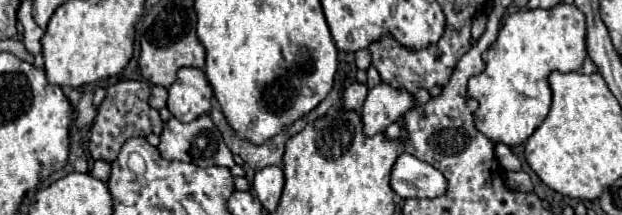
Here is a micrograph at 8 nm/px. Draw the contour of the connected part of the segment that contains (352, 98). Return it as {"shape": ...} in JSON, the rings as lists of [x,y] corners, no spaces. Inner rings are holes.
{"shape":[[[351,84],[345,92],[343,92],[343,106],[345,110],[355,110],[361,112],[361,106],[365,102],[367,96],[367,86],[365,84]]]}

